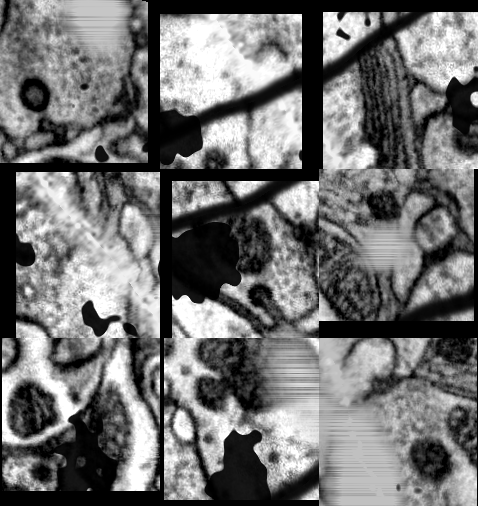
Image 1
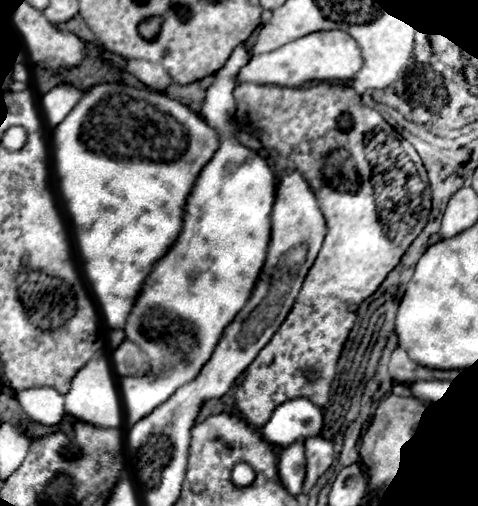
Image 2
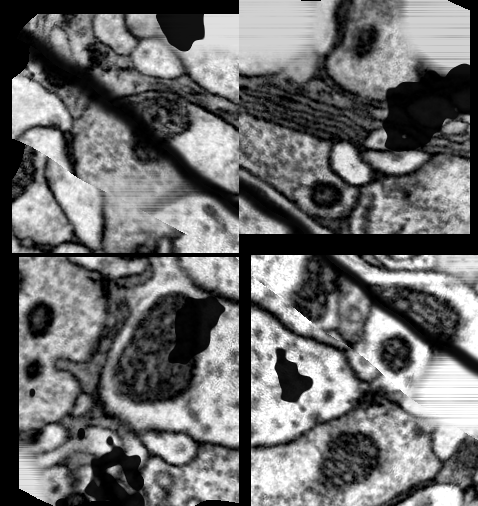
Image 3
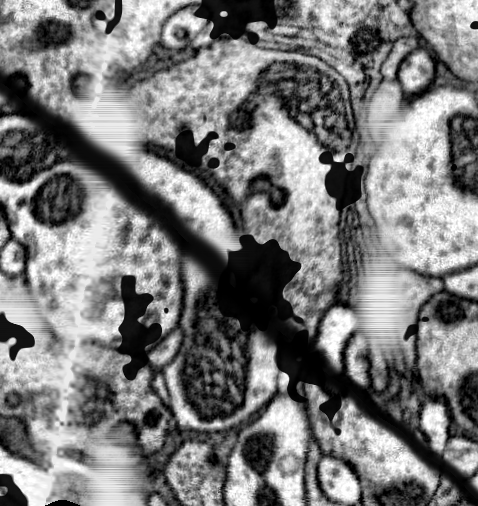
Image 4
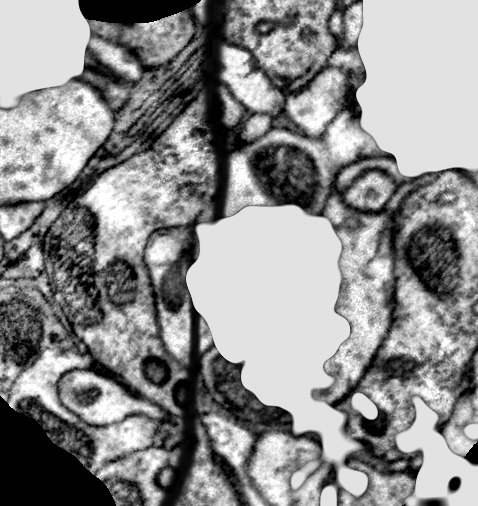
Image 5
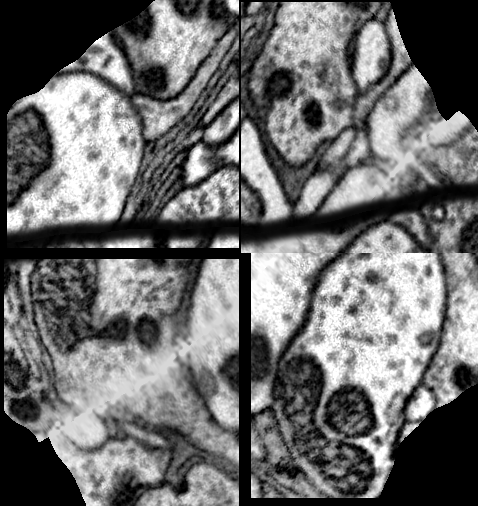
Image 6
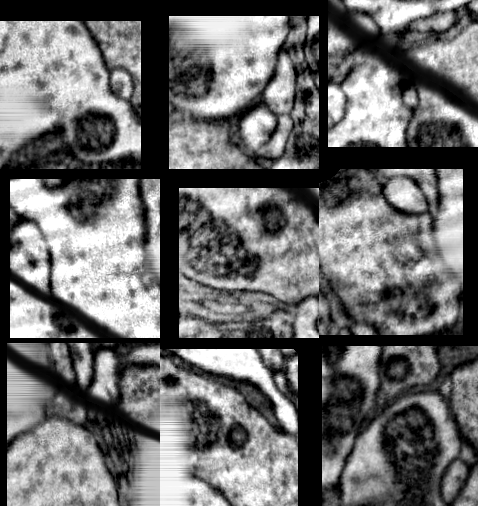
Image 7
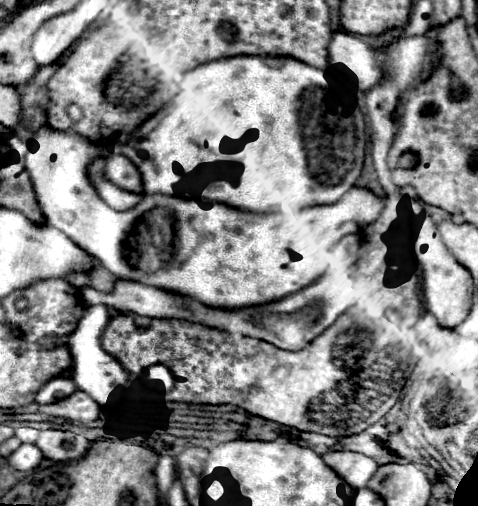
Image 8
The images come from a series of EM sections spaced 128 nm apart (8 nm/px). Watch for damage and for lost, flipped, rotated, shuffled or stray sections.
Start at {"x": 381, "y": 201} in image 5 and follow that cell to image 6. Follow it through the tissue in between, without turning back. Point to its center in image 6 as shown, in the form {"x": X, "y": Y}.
{"x": 413, "y": 221}

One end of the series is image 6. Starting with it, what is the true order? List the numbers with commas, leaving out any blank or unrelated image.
6, 4, 7, 1, 3, 2, 8, 5

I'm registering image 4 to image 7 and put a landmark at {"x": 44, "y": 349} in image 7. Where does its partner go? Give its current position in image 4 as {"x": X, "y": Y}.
{"x": 405, "y": 379}

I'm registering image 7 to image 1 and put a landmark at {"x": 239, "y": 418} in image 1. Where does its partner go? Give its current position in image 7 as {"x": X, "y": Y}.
{"x": 68, "y": 114}

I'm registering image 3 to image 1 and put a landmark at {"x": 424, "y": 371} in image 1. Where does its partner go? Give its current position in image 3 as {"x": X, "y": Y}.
{"x": 65, "y": 112}

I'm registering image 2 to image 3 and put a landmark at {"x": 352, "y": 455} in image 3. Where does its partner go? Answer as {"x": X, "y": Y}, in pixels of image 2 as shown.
{"x": 44, "y": 305}

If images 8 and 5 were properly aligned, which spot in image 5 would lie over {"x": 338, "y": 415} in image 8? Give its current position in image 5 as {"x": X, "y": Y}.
{"x": 71, "y": 242}

